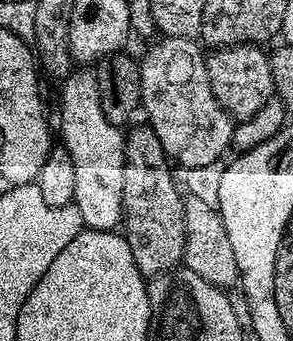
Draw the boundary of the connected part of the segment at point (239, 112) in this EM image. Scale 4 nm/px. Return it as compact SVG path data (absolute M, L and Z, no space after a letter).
M252 42L219 45L206 54L206 71L216 100L238 122L256 116L256 112L260 112L260 108L264 108L264 104L274 94L270 55L261 45Z

